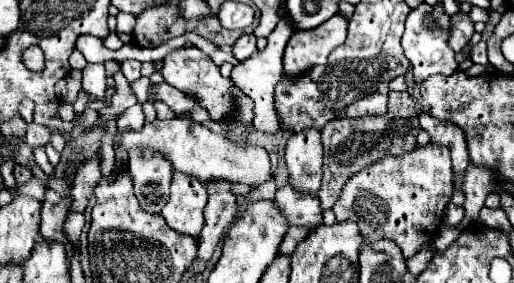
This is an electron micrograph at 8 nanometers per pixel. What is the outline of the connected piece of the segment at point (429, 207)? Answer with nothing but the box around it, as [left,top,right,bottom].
[333,143,453,259]

